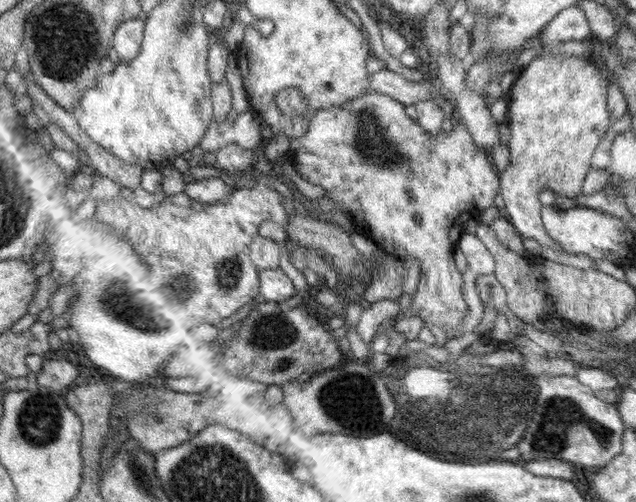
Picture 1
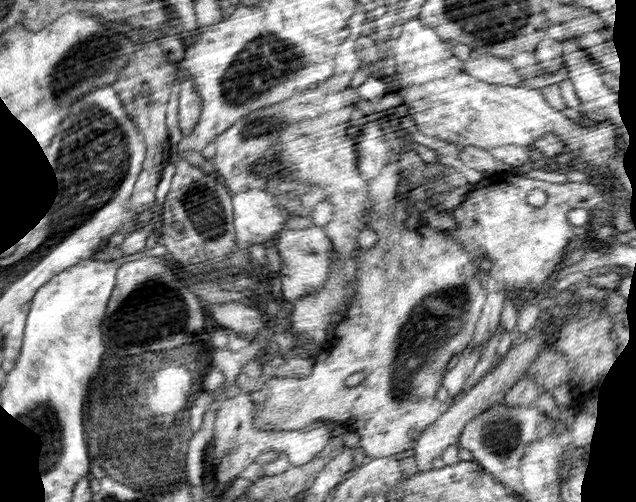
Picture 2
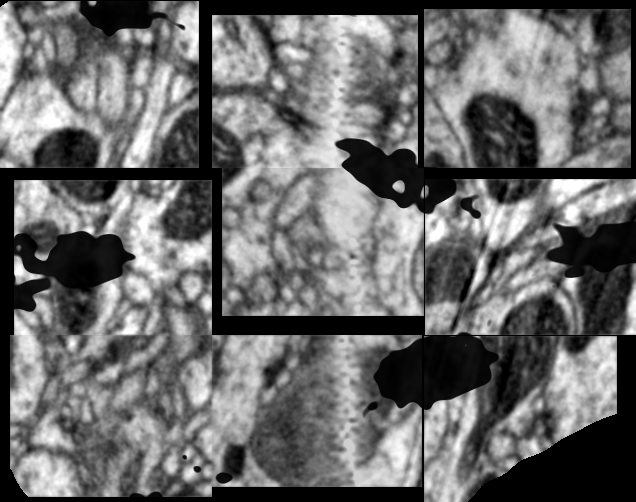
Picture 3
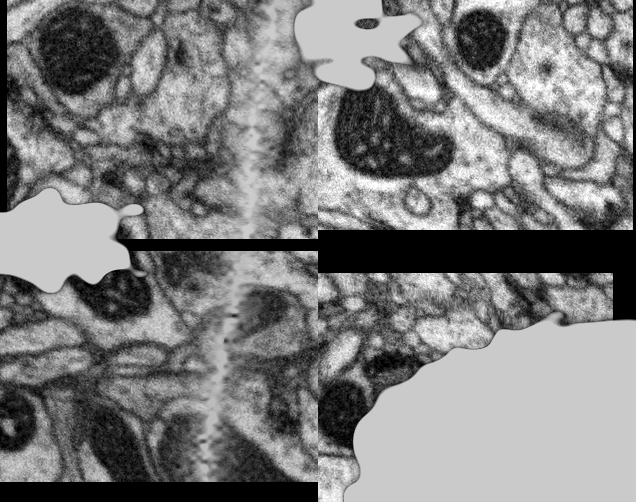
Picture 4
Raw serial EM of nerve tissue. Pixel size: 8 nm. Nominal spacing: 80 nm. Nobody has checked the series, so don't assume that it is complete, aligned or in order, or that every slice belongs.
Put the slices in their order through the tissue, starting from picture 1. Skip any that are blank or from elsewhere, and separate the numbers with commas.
1, 2, 4, 3

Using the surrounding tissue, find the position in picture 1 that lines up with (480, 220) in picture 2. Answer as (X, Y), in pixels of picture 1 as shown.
(283, 91)

